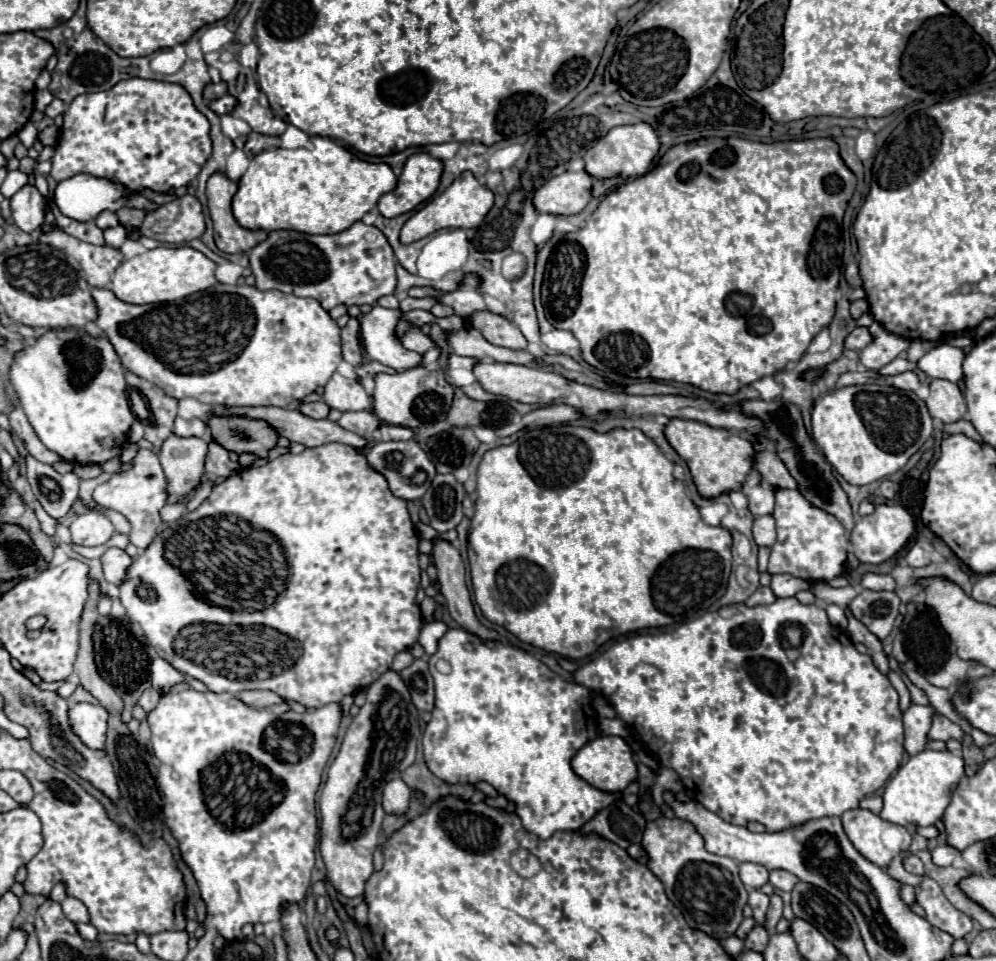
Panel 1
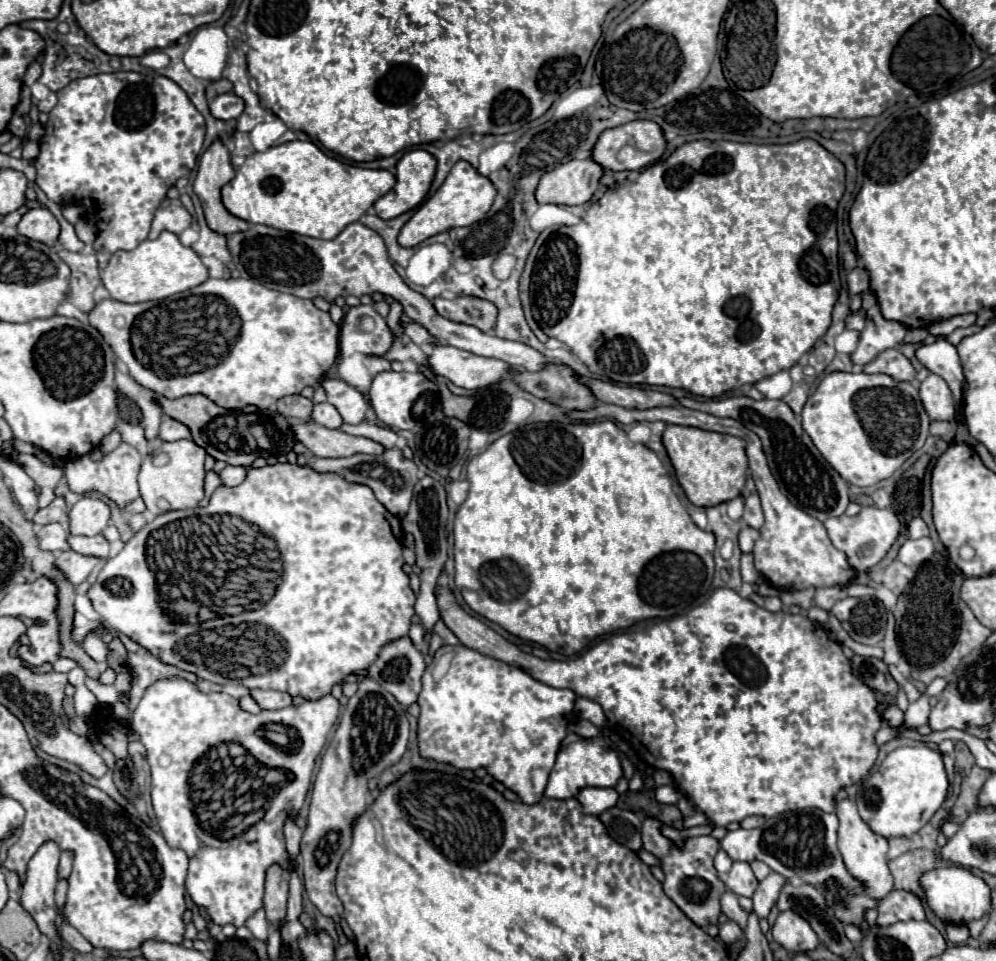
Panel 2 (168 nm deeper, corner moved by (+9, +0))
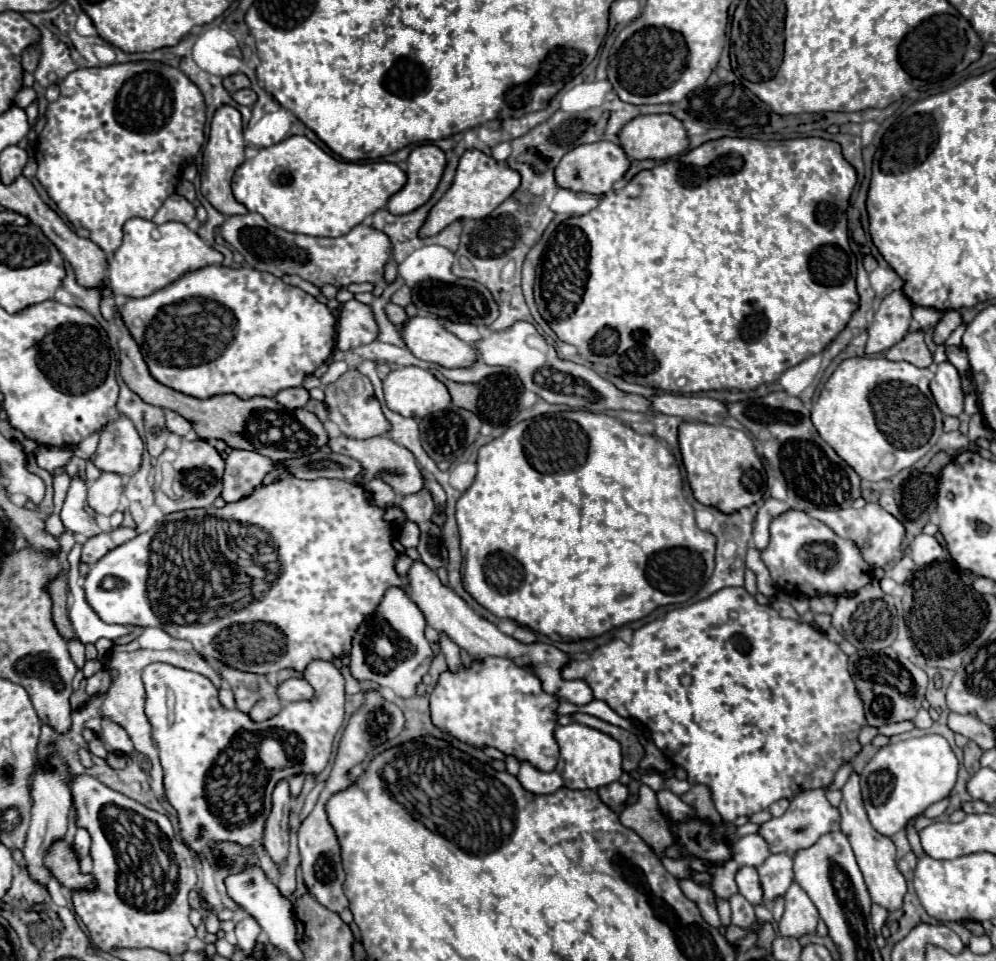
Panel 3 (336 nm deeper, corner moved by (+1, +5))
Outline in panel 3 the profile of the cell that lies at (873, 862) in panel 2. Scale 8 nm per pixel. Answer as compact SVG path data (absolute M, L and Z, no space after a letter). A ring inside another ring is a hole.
M851 773L847 783L843 785L841 793L843 793L843 799L839 805L839 815L841 815L839 827L851 843L851 849L853 849L859 869L863 873L869 897L875 905L887 909L889 913L897 911L903 907L907 883L905 883L903 875L899 875L899 869L895 865L895 845L889 837L883 839L883 835L875 835L875 829L871 827L871 823L867 823L867 813L863 811L863 799L861 799L861 791L859 791L859 775L857 773Z

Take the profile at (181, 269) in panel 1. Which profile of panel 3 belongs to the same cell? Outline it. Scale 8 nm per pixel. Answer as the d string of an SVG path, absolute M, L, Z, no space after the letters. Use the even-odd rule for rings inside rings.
M133 217L123 225L123 241L119 245L119 249L115 251L115 257L109 263L107 269L107 279L109 279L109 289L115 297L147 297L153 291L165 287L167 283L179 279L183 273L187 271L195 271L199 267L205 265L219 265L223 263L223 255L219 251L215 251L213 247L209 247L195 231L191 231L187 225L183 223L163 223L163 225L155 225L153 221L141 219L141 217Z

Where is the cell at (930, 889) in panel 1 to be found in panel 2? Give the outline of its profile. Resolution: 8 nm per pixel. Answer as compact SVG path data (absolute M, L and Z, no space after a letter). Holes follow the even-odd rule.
M893 890L879 904L877 924L893 924L897 920L927 920L923 902L909 890Z

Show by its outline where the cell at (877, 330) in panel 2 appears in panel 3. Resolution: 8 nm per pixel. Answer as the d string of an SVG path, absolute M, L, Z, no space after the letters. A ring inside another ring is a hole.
M903 291L889 293L875 311L873 321L867 327L869 341L865 347L867 355L877 355L881 351L897 345L909 331L911 325L911 301Z

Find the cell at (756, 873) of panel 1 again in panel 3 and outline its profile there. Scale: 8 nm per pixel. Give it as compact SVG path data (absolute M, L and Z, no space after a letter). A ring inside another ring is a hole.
M741 867L737 871L737 885L739 885L739 893L751 905L763 903L763 889L759 887L759 875L757 875L755 867Z

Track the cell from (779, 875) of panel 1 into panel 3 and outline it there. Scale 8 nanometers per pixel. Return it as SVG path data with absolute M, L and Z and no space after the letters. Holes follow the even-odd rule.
M757 833L739 837L733 843L733 859L739 865L753 865L753 867L757 867L759 863L763 863L763 859L767 859L767 855L769 855L769 845Z

